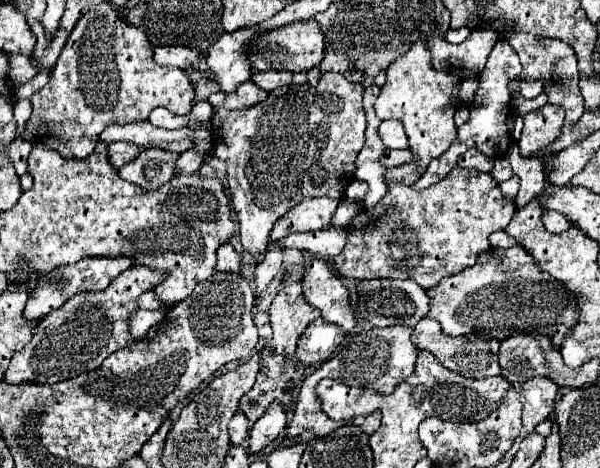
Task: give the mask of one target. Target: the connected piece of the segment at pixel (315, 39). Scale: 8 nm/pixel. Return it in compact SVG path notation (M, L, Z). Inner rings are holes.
M314 19L308 23L294 23L284 25L274 31L262 33L258 39L254 39L248 47L248 59L252 63L252 71L310 71L310 67L316 67L322 61L324 53L324 35Z

